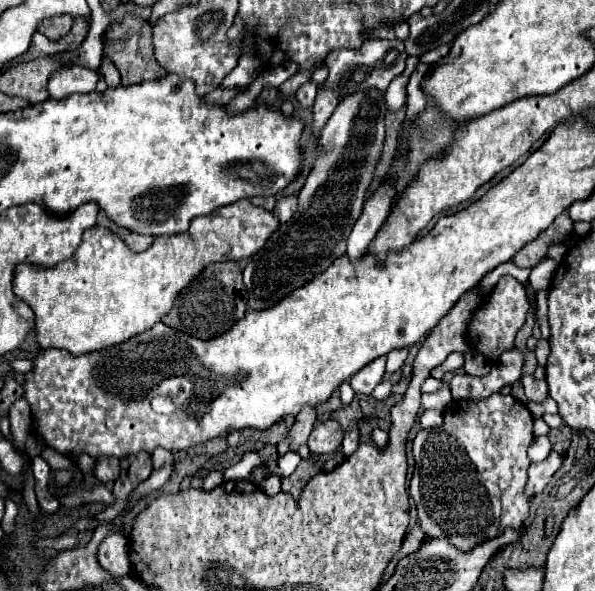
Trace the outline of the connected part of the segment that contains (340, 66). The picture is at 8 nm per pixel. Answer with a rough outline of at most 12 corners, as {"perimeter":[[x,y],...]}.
{"perimeter":[[369,38],[325,60],[339,100],[403,74],[401,40]]}

